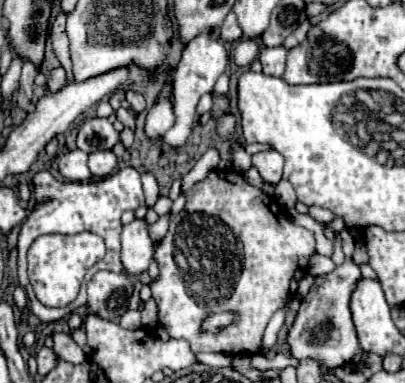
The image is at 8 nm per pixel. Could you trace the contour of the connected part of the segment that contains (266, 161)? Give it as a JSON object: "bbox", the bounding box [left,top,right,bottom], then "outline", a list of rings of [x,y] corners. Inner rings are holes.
{"bbox":[252,150,284,184],"outline":[[[268,150],[268,152],[258,152],[252,156],[252,164],[254,168],[260,172],[260,176],[270,182],[270,184],[278,184],[282,180],[282,166],[284,166],[284,158],[276,152],[276,150]]]}

